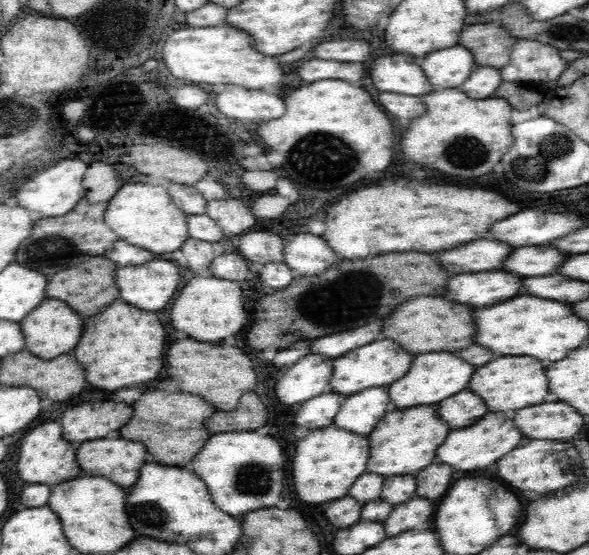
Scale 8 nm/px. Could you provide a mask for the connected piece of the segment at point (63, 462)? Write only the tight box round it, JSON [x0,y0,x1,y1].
[18,423,80,485]

